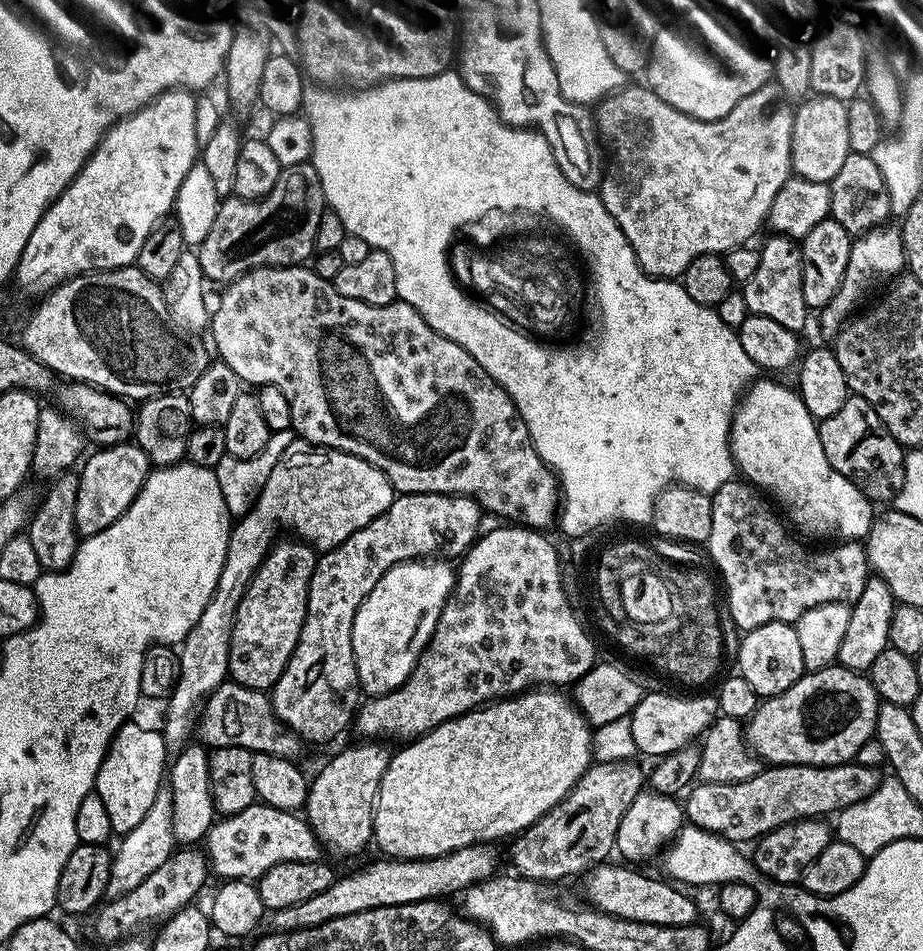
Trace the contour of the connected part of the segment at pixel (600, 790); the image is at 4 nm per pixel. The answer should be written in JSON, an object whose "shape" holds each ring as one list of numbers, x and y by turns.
{"shape":[[612,761,593,763,582,774,582,778,570,790,570,794,558,806,554,806,542,818,534,821,529,828,525,828,511,841,506,852,506,860,512,863,511,871,515,875,537,882,548,880,564,880,567,876,583,877,591,873,598,864,603,864,613,855,616,846,618,826,622,826,622,814,634,802,636,795,646,784,646,773,636,765,636,762]]}

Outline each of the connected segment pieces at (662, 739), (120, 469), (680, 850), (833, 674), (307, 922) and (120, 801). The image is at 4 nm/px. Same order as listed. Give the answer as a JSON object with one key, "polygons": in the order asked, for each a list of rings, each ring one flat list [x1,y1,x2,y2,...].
{"polygons":[[[649,691,641,698,631,715,636,751,640,754,645,752,648,756,654,756,653,758,669,755,703,737,717,715,715,695,667,696,664,692]],[[134,442,109,444,90,456,83,461,84,469,79,469,78,472,78,503,74,505,74,522,81,537,98,534,106,530,106,526,118,522,118,518,126,514,154,468,146,453]],[[683,825,677,836,663,853,664,873,669,879,681,885,719,886,730,881,740,881,748,884,756,894,756,900,763,901,770,894,770,890,784,890,787,885,778,883,772,877,762,874,759,865,744,856,733,841,714,835,700,827]],[[839,666,823,668,817,672,805,671,804,675,800,677,800,680,794,682,794,686,790,686,790,690,786,690,781,696,767,697,767,699,757,707,756,712,746,724,746,744,747,747,768,766,778,764,846,764,855,761,858,750,862,747,862,742,866,742,875,737,876,719,878,718,878,710,880,709,881,703,880,695,874,690,874,686,867,675,852,672,849,668]],[[491,843,471,844,456,848,441,856,431,856,425,860,398,860,395,858,379,858,373,864,352,872,349,876,337,875,336,881,322,894,314,894,314,898,306,898,306,902,297,902,295,906,286,906,282,910,272,912,271,927,278,932,297,932,303,928,322,926,334,918,342,918,350,914,362,914,366,910,398,906,399,904,417,904,423,900,448,898,454,892,463,893,464,889,491,880,497,875,496,868,502,864,502,856,495,852]],[[129,722,116,732,96,775,94,789,110,814,113,833,123,834,134,830,134,826,146,818,146,810,154,806,154,798,165,783,169,760,169,750,164,744,163,735,157,729,155,732,152,728,143,728,140,724]]]}

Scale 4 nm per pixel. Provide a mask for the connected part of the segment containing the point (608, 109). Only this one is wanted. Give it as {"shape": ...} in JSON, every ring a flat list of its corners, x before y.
{"shape":[[775,82,744,96,721,120,699,120,682,114,682,110,662,102,647,86,625,86,595,105,596,130,608,151,598,195,606,210,610,210,610,218,626,234,626,242,630,242,644,272,661,278,683,277,694,258,707,252,727,254,731,248,745,247,751,241,748,239,765,227,778,190,793,175,793,111,793,101]]}

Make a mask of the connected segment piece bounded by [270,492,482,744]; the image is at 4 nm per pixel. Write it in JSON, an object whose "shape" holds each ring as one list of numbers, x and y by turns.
{"shape":[[406,492,392,499,390,506,381,516,373,518,366,526,362,526,362,530,350,534,346,542,323,553,317,559,316,569,310,578,306,618,298,642,294,646,294,654,278,682,270,689,272,709,276,711,276,717,295,736,299,736,301,741,324,744,327,740,334,739,347,724,349,727,353,723,354,713,362,696,352,649,354,614,358,614,358,606,362,606,366,594,370,594,370,590,378,586,378,578,382,578,386,570,407,560,432,558,437,553,444,558,463,557,481,535,480,516,482,517,481,506,471,496,447,496,441,492]]}

